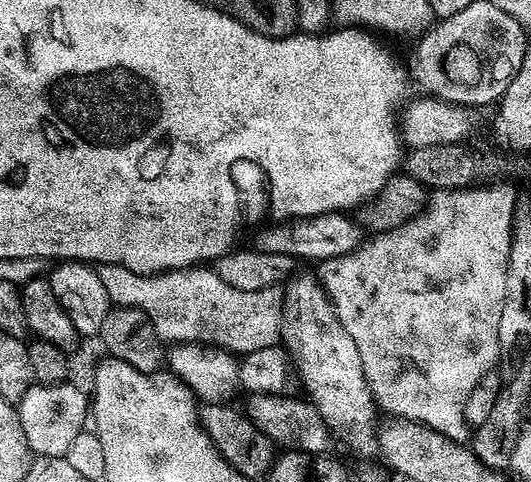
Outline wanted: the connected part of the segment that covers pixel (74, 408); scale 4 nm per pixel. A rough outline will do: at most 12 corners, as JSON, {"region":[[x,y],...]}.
{"region":[[34,384],[17,415],[29,449],[60,458],[86,429],[77,386]]}

